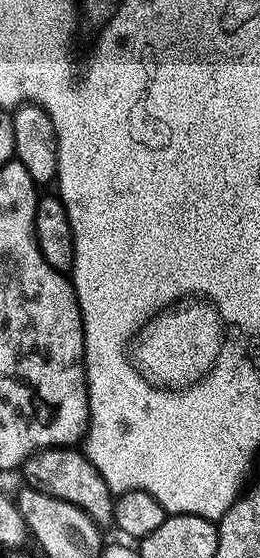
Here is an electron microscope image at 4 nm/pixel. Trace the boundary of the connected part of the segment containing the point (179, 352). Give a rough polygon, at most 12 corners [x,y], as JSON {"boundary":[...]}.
{"boundary":[[205,302],[158,312],[134,335],[147,382],[199,381],[222,346]]}

